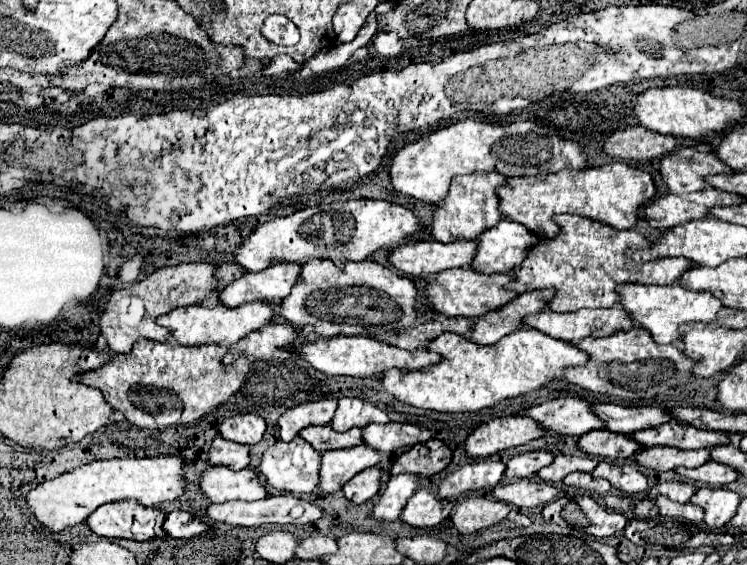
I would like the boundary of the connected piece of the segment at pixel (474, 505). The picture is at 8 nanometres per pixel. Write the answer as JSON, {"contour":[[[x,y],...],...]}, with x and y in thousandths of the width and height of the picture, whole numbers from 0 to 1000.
{"contour":[[[622,881],[606,913],[606,927],[617,945],[633,945],[671,924],[681,910],[681,896],[655,881]]]}

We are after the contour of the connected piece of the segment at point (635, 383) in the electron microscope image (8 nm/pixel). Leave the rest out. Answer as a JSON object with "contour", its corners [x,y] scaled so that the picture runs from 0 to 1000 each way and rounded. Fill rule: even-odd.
{"contour":[[[863,581],[823,588],[810,598],[783,598],[772,612],[788,623],[791,637],[783,648],[759,651],[754,669],[797,697],[818,697],[837,708],[871,708],[898,697],[901,687],[922,680],[933,669],[928,662],[928,648],[933,644],[933,637],[917,630],[917,623],[904,609],[880,609],[871,588],[866,588]]]}

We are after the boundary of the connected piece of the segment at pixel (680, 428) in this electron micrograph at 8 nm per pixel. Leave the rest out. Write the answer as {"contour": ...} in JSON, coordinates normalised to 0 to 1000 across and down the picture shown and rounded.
{"contour":[[[906,743],[890,747],[880,758],[866,758],[842,768],[845,779],[855,782],[858,789],[901,789],[909,796],[933,796],[933,793],[952,793],[957,786],[971,786],[976,775],[965,765],[936,761],[922,750],[912,750]]]}

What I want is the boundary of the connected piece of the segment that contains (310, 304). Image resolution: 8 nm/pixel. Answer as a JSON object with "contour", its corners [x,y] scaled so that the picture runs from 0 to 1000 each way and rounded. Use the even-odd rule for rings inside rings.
{"contour":[[[422,457],[406,467],[403,492],[379,531],[373,556],[398,581],[419,573],[430,595],[534,591],[561,563],[558,510],[550,492],[502,460],[462,460],[462,471],[454,474],[440,457]]]}

